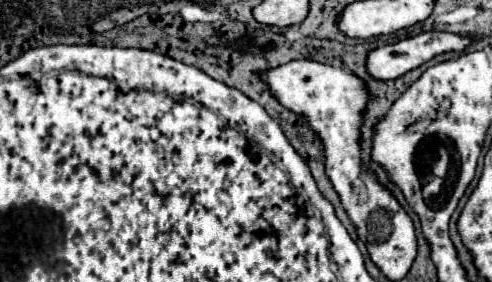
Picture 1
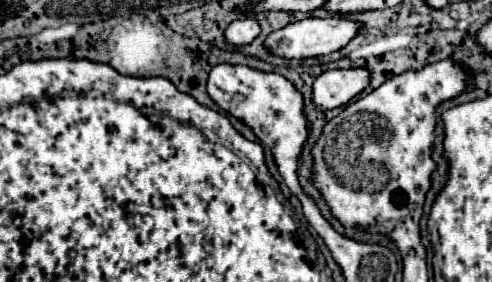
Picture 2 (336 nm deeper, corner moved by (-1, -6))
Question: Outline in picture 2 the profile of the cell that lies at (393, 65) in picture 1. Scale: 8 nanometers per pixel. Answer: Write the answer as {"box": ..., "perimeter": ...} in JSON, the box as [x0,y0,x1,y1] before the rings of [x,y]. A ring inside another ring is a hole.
{"box":[313,68,369,110],"perimeter":[[[365,68],[351,70],[327,70],[313,82],[313,104],[319,110],[333,110],[347,104],[369,84],[369,72]]]}

